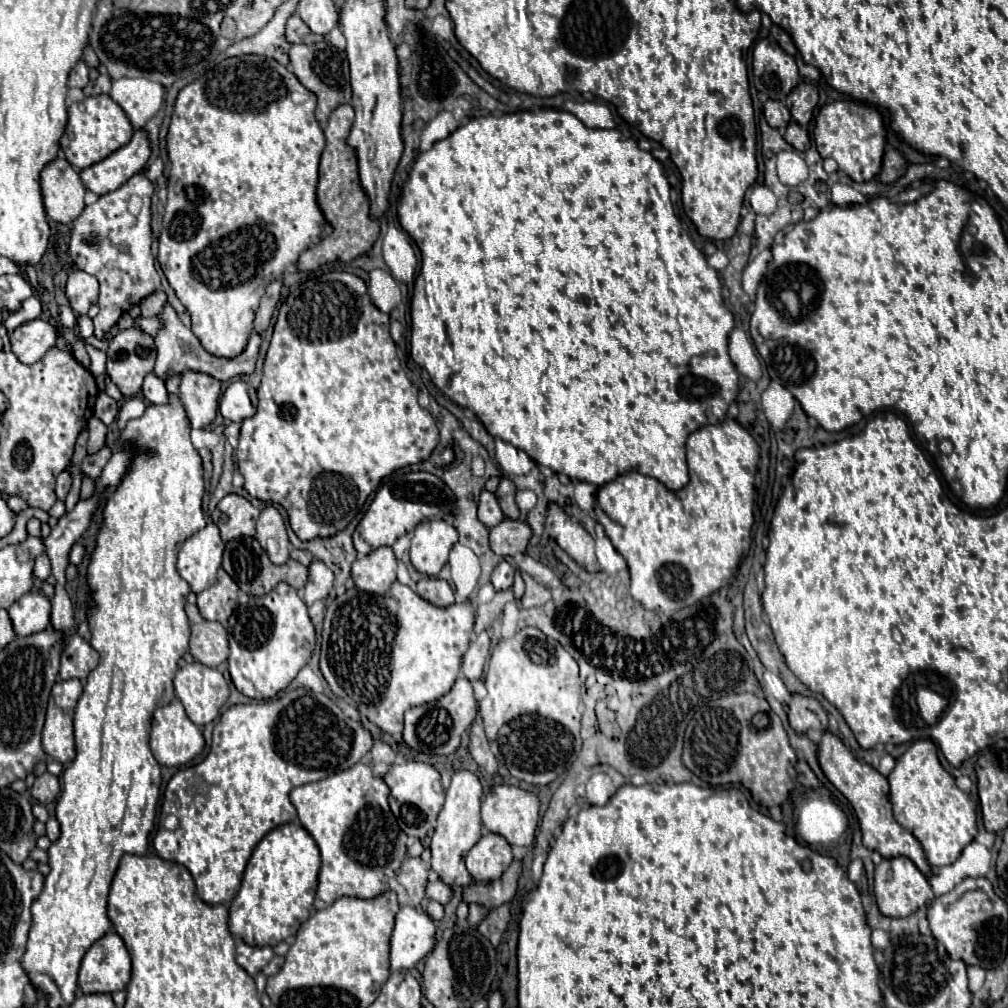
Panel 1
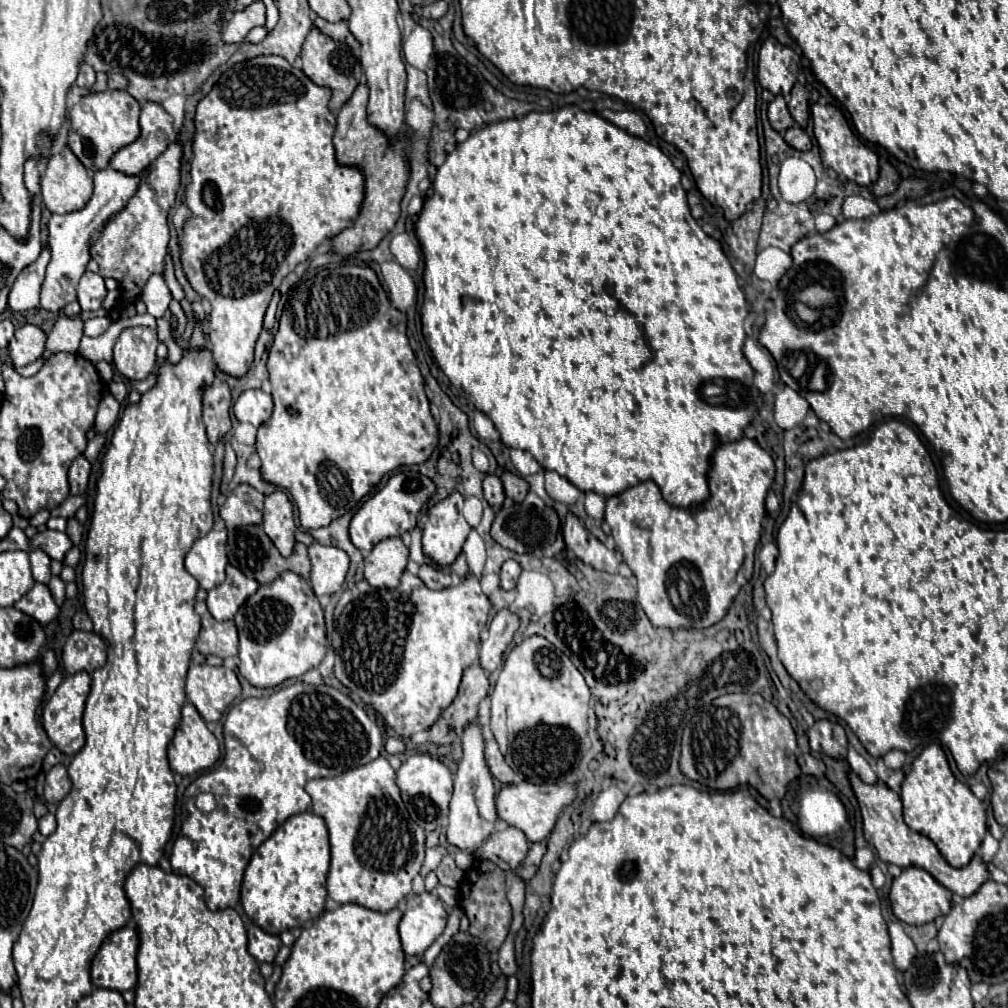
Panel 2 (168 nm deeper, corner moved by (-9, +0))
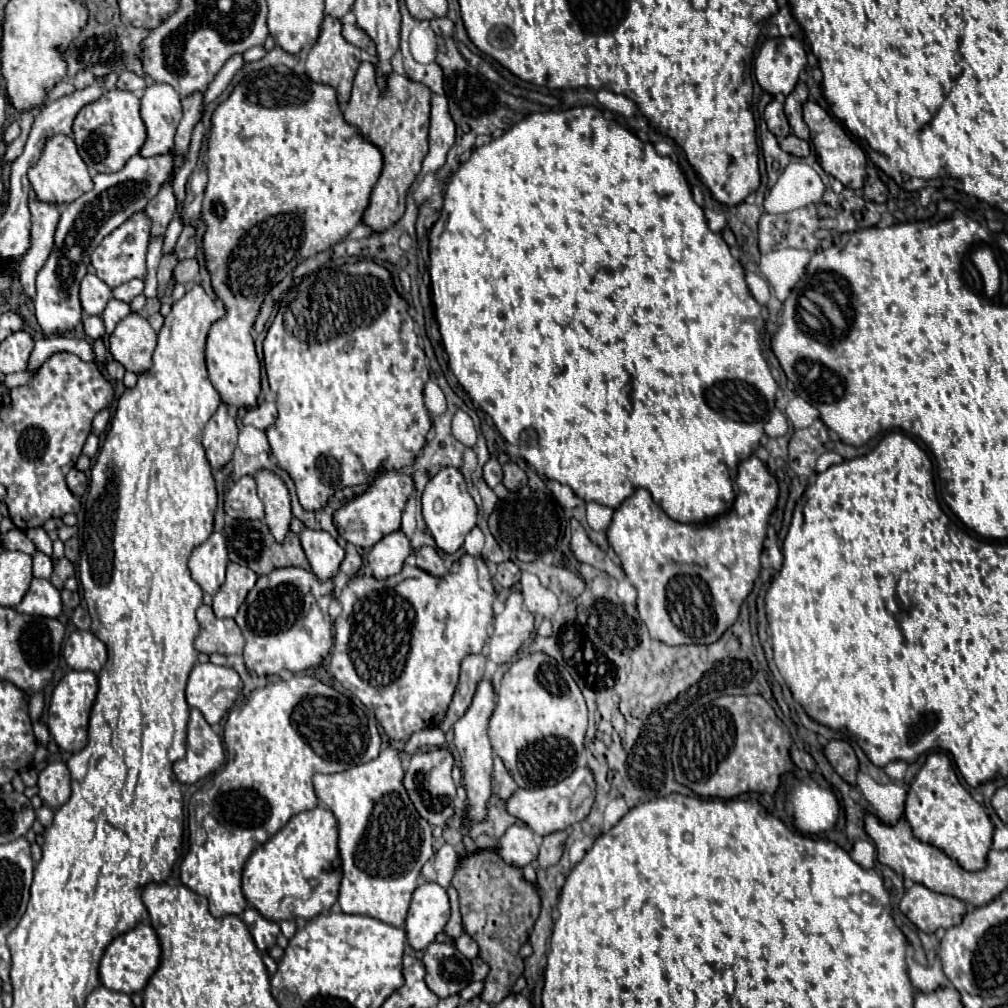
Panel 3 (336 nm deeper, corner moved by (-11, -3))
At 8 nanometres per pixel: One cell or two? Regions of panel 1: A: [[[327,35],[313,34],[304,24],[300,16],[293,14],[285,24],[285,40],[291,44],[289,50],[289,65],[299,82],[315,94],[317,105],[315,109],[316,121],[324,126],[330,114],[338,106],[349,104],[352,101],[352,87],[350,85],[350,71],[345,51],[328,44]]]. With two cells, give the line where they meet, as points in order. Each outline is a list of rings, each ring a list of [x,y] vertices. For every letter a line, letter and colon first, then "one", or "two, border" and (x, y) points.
A: two, border (326, 40), (321, 39), (312, 43), (298, 42), (291, 44)

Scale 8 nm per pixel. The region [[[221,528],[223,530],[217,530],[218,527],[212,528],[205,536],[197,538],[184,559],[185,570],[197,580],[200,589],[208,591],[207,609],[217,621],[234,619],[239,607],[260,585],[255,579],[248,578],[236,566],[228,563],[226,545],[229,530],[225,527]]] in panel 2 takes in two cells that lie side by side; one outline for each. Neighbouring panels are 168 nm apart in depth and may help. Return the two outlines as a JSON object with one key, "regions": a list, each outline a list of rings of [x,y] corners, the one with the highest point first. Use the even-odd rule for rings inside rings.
{"regions":[[[[212,528],[205,536],[197,538],[185,555],[185,570],[197,580],[200,589],[208,591],[220,586],[226,578],[228,557],[226,545],[229,530]]],[[[228,564],[225,581],[213,590],[208,590],[207,609],[217,621],[232,620],[239,607],[259,588],[259,585],[255,579],[245,576],[236,566]]]]}

